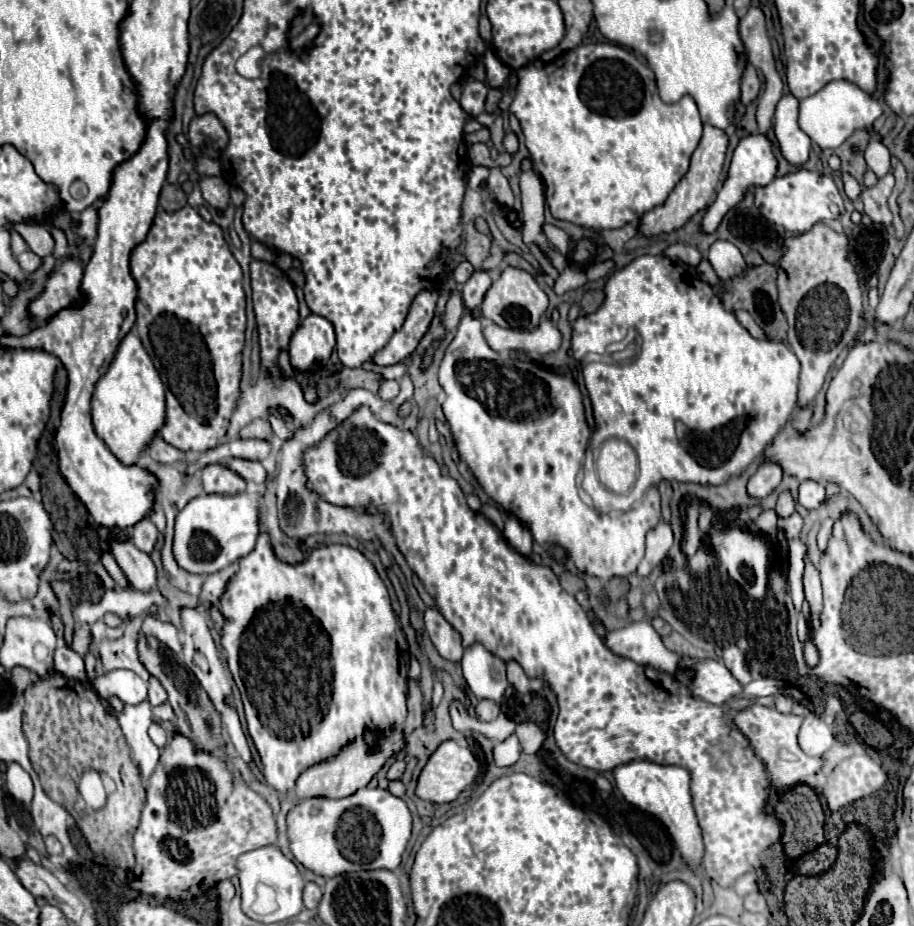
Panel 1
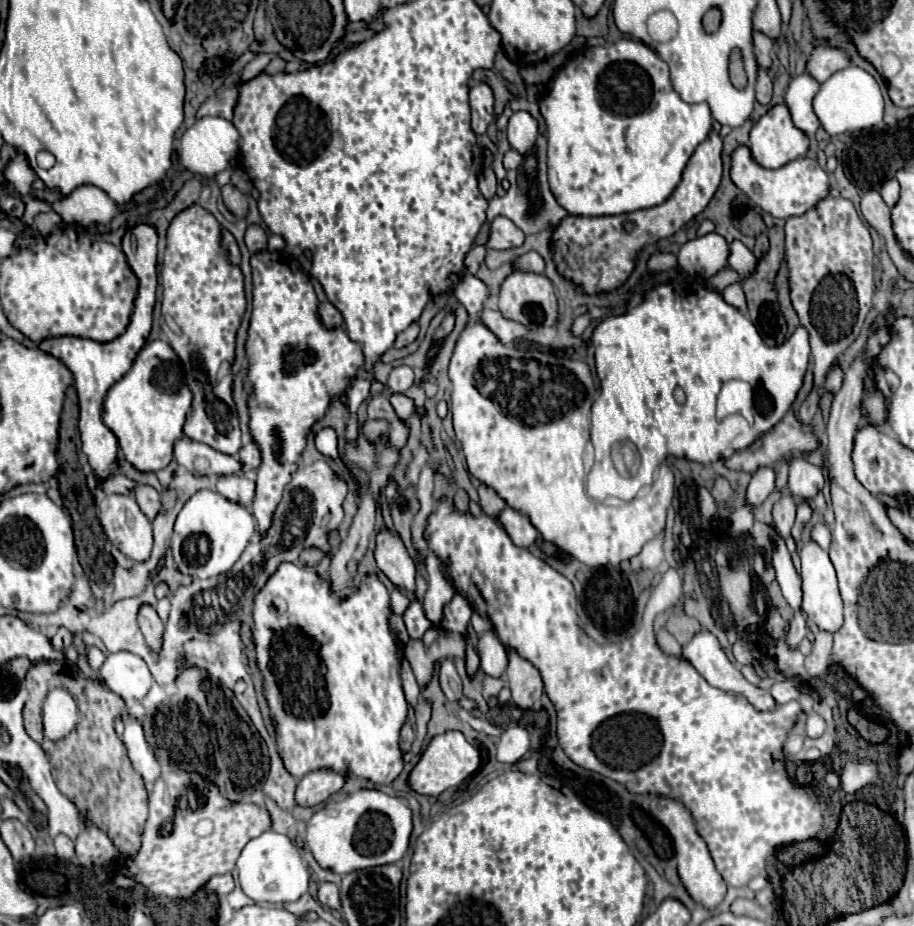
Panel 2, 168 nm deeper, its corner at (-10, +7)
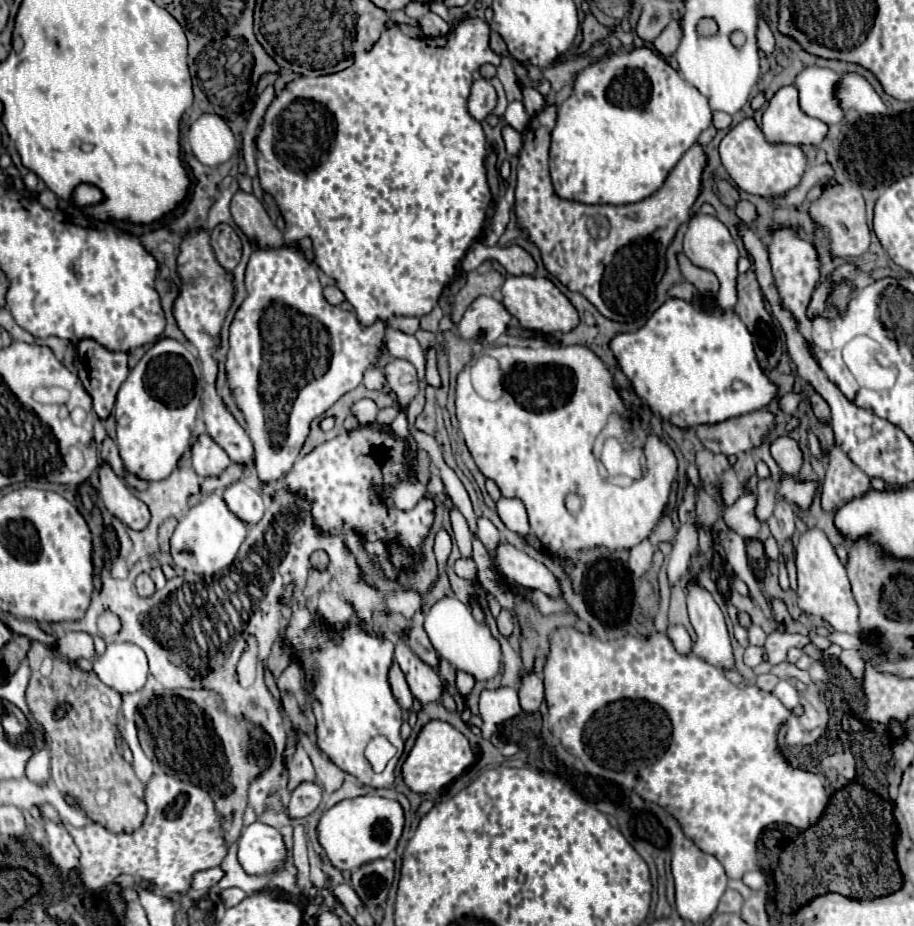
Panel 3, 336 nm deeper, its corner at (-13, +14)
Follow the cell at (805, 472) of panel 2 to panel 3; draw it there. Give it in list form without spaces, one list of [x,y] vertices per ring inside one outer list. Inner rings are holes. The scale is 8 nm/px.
[[[779,437],[771,443],[771,455],[777,461],[777,465],[783,469],[783,473],[797,477],[803,467],[803,451],[799,449],[799,443],[791,437]]]

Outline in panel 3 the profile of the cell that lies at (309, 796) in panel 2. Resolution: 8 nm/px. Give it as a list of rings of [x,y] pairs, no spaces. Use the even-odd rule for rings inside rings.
[[[305,781],[301,783],[293,793],[291,793],[291,801],[287,805],[289,817],[299,819],[299,817],[307,817],[309,813],[313,813],[319,803],[323,799],[323,789],[313,783],[313,781]]]

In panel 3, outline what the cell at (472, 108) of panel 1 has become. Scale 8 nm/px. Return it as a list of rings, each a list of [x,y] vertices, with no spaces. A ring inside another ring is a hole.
[[[483,77],[477,79],[471,87],[471,95],[469,95],[469,101],[467,101],[469,113],[477,121],[483,121],[489,113],[493,113],[495,105],[497,105],[497,93],[495,93],[493,85]]]

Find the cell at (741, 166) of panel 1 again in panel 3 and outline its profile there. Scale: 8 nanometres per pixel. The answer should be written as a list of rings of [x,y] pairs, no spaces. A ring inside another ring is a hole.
[[[793,85],[779,89],[769,107],[763,111],[761,131],[771,145],[819,145],[827,133],[827,125],[807,117],[799,109],[797,89]]]

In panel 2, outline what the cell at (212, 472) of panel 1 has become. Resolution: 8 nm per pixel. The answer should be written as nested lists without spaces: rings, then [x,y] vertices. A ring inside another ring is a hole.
[[[222,476],[222,478],[218,478],[216,490],[230,502],[236,502],[246,508],[252,506],[254,482],[248,480],[246,476]]]

